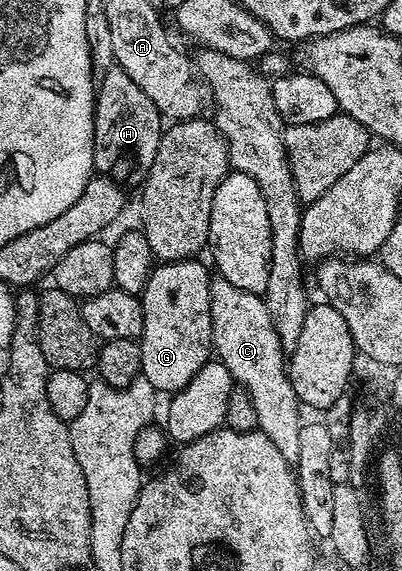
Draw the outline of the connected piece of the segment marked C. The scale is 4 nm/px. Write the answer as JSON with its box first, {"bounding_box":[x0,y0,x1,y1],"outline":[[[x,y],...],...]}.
{"bounding_box":[209,277,303,465],"outline":[[[220,277],[210,278],[209,288],[213,321],[212,350],[231,373],[234,384],[243,389],[254,403],[260,431],[271,437],[275,449],[283,453],[290,465],[296,464],[299,457],[299,433],[303,426],[302,408],[287,366],[287,352],[272,324],[268,305],[262,296],[249,295],[246,291],[235,289],[231,281]]]}

